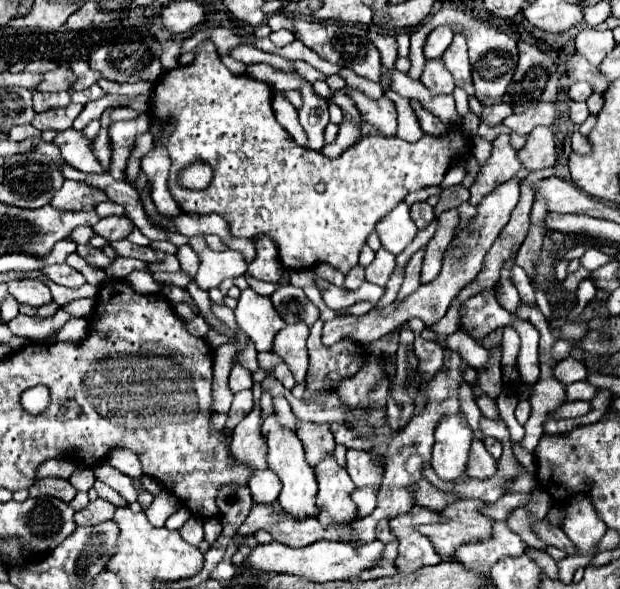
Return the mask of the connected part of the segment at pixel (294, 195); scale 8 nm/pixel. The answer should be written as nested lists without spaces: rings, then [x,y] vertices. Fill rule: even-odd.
[[[207,40],[203,44],[197,46],[197,56],[195,56],[195,62],[189,64],[189,66],[177,66],[169,72],[165,72],[161,76],[161,80],[155,84],[153,88],[153,104],[151,104],[151,114],[155,110],[155,122],[161,126],[161,128],[167,128],[167,126],[173,126],[173,132],[169,136],[161,136],[155,140],[157,146],[163,146],[167,152],[169,152],[169,158],[171,158],[171,172],[169,172],[169,192],[171,196],[175,198],[175,202],[179,204],[179,208],[187,214],[219,214],[221,218],[225,218],[229,222],[229,228],[231,228],[231,234],[233,236],[241,236],[241,238],[257,238],[261,234],[273,238],[273,242],[277,244],[277,252],[279,252],[279,260],[285,268],[289,270],[307,270],[307,268],[313,268],[315,264],[321,264],[321,262],[327,262],[331,264],[333,268],[337,268],[339,272],[347,274],[359,260],[359,252],[361,248],[367,244],[367,236],[375,230],[377,222],[387,216],[409,192],[415,192],[415,190],[421,190],[421,188],[427,188],[427,186],[437,186],[445,172],[453,166],[455,158],[459,158],[457,162],[465,160],[465,156],[469,156],[469,146],[471,146],[471,138],[461,130],[461,128],[455,128],[455,130],[449,130],[445,132],[443,136],[429,136],[425,134],[421,140],[409,144],[397,136],[383,136],[383,134],[377,134],[377,136],[363,136],[359,142],[355,142],[351,148],[347,148],[347,172],[339,172],[337,170],[337,158],[327,158],[325,154],[321,152],[315,152],[315,150],[309,150],[309,148],[301,148],[301,146],[295,146],[293,144],[293,152],[291,152],[291,136],[279,126],[279,122],[275,120],[275,114],[273,114],[273,108],[271,108],[271,100],[273,100],[273,88],[267,84],[267,82],[261,82],[257,78],[251,78],[247,74],[243,76],[235,76],[231,74],[223,62],[219,60],[219,54],[212,41]],[[195,162],[205,162],[213,168],[213,180],[207,188],[203,190],[187,190],[183,188],[179,182],[177,182],[177,176],[181,170],[185,170],[187,166],[195,164]],[[271,178],[283,178],[283,184],[271,184],[269,180]],[[323,182],[327,184],[325,192],[315,192],[315,186]]]

